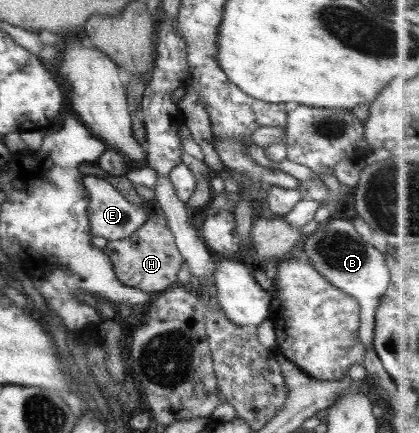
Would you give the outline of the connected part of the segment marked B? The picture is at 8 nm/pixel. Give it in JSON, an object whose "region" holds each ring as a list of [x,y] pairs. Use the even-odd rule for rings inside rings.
{"region":[[[327,219],[317,224],[313,233],[300,243],[303,254],[320,277],[323,277],[333,288],[358,302],[360,335],[367,338],[373,333],[373,321],[380,297],[388,289],[389,271],[382,254],[374,250],[374,245],[364,240],[350,224],[350,220]]]}

